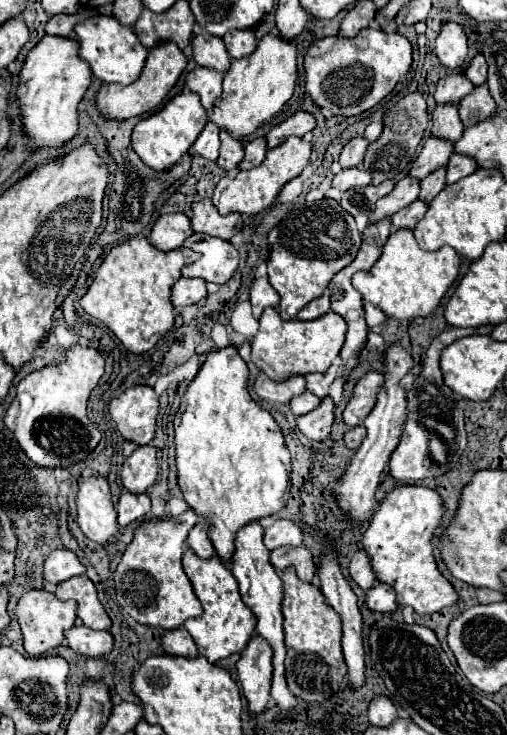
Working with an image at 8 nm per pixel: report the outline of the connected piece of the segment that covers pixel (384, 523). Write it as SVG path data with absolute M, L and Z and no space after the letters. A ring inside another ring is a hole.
M399 484L379 502L369 528L361 534L361 546L369 554L377 580L391 584L397 602L401 606L411 606L417 614L435 614L457 602L457 592L437 570L431 552L431 536L441 518L443 500L435 490L415 484Z

